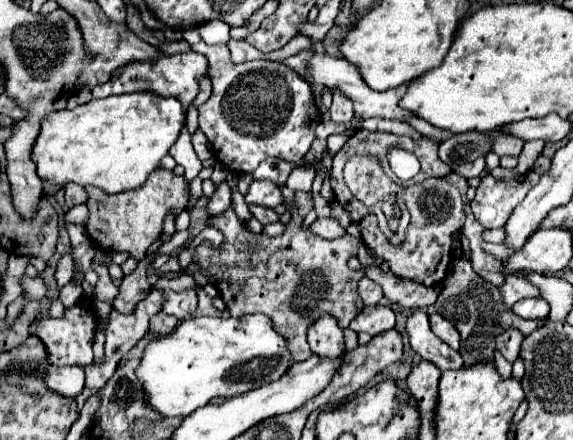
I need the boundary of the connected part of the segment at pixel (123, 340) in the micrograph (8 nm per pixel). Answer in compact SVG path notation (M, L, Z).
M151 289L151 293L149 293L143 301L137 303L137 307L135 307L133 313L123 315L123 313L119 313L119 311L115 311L115 309L111 311L109 323L107 323L107 327L105 327L105 363L103 363L99 369L97 369L95 365L85 367L85 373L87 373L85 385L87 385L89 389L99 391L99 389L105 385L105 381L109 381L109 377L115 373L119 361L149 333L149 319L151 319L151 315L155 315L155 313L161 311L161 305L163 305L163 303L165 303L163 291Z

